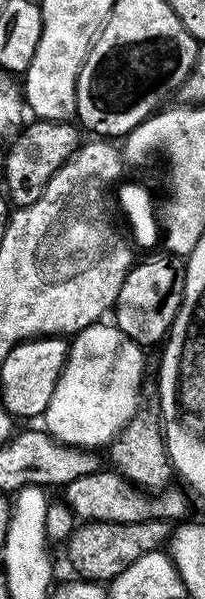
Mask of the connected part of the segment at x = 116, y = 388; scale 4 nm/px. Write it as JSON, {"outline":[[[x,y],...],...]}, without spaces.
{"outline":[[[100,321],[79,330],[69,343],[62,374],[52,400],[48,400],[44,415],[46,433],[66,446],[109,447],[138,411],[144,385],[142,354],[143,347],[113,324]]]}

